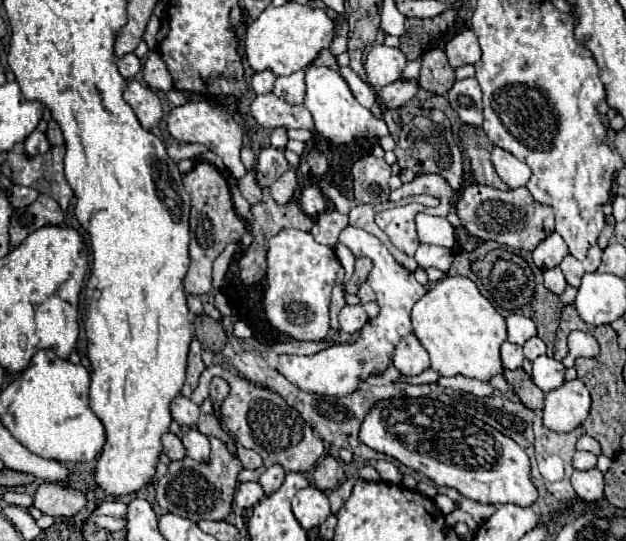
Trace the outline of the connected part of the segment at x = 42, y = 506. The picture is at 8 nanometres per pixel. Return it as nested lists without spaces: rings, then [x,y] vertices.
[[[42,483],[34,495],[34,507],[44,515],[70,519],[86,507],[86,497],[60,483]]]

